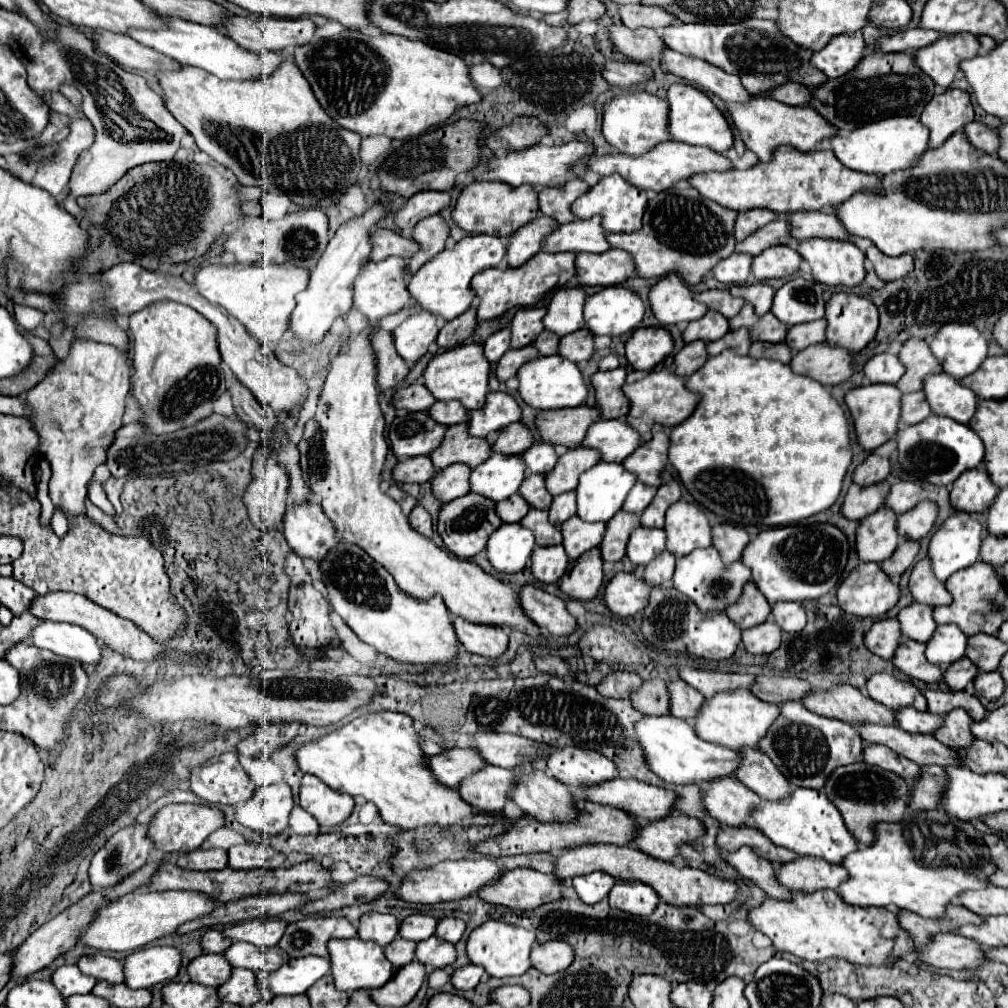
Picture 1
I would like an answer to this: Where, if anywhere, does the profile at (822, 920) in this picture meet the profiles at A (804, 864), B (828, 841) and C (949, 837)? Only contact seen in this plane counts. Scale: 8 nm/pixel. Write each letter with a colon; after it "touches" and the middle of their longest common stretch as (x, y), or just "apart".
A: touches (813, 891)
B: apart
C: touches (863, 906)

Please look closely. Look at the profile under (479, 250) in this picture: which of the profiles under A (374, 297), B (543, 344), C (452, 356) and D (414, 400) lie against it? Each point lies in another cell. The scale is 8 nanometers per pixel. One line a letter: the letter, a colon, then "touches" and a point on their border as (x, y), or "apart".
A: touches (410, 293)
B: apart
C: apart
D: apart

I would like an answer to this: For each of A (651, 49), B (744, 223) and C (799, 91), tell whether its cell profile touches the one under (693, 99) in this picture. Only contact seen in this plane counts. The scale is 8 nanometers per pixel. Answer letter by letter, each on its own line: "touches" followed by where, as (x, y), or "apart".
A: apart
B: apart
C: apart

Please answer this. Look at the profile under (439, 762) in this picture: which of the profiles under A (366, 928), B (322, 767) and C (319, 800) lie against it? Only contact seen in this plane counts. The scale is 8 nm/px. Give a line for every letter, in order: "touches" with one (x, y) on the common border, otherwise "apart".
A: apart
B: touches (434, 776)
C: apart

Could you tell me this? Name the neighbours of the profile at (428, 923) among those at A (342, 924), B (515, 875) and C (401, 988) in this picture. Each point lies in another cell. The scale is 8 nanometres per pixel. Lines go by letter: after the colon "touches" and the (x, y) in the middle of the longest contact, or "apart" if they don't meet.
A: apart
B: apart
C: apart

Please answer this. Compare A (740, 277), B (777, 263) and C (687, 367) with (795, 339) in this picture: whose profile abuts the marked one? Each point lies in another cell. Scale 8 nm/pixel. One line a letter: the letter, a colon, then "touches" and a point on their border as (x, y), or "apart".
A: apart
B: apart
C: apart

